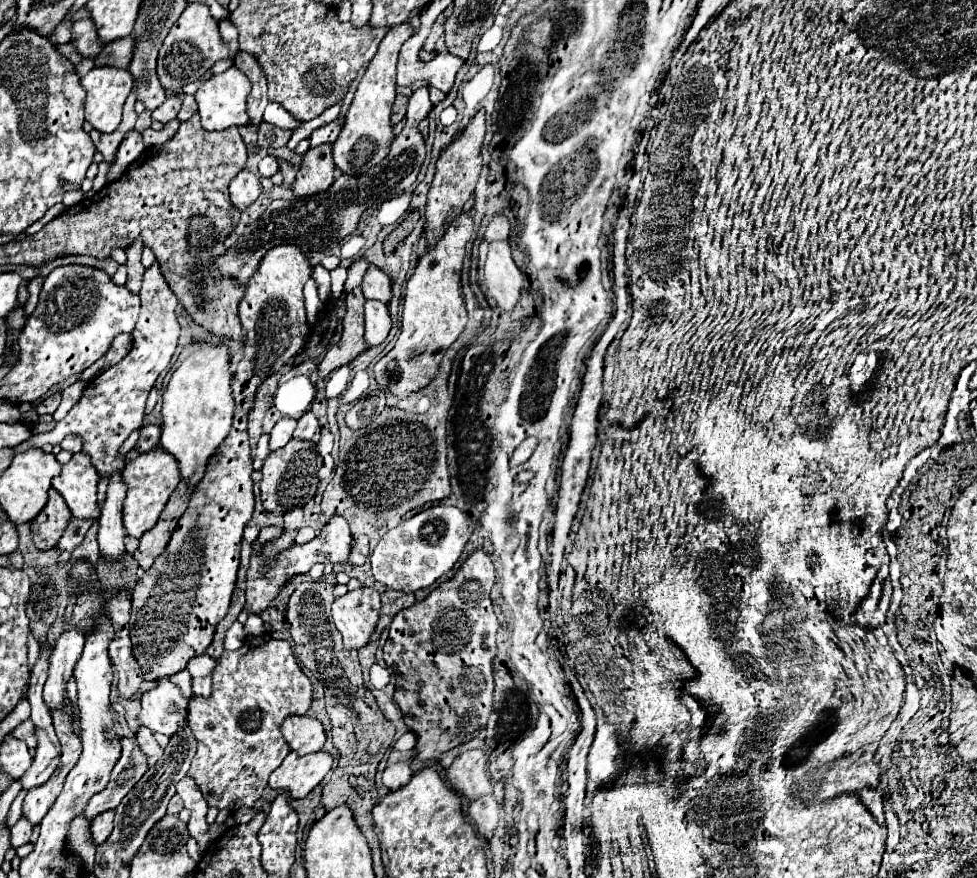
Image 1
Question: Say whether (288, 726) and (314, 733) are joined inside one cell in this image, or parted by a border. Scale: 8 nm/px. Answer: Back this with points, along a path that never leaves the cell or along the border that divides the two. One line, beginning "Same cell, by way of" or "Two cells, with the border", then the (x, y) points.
Same cell, by way of (302, 733)

